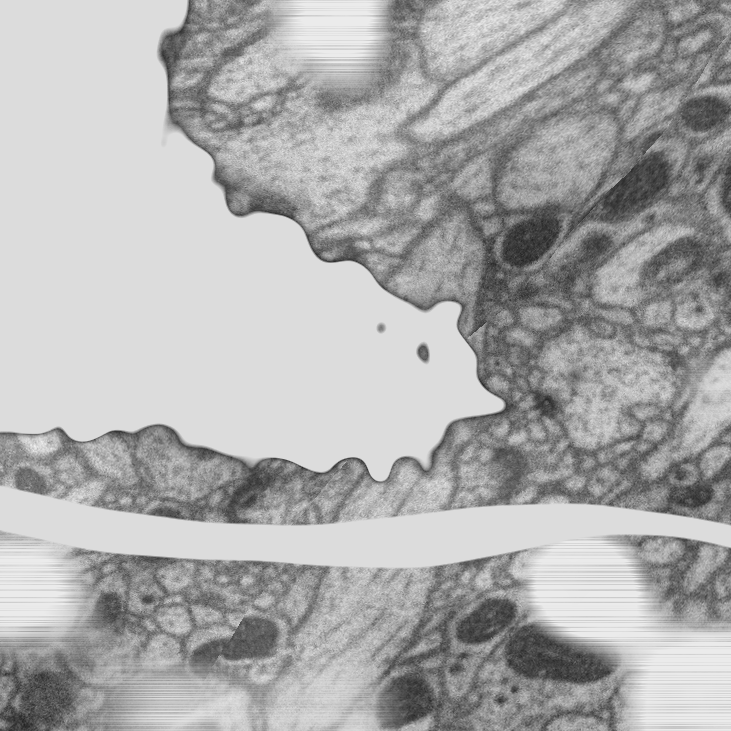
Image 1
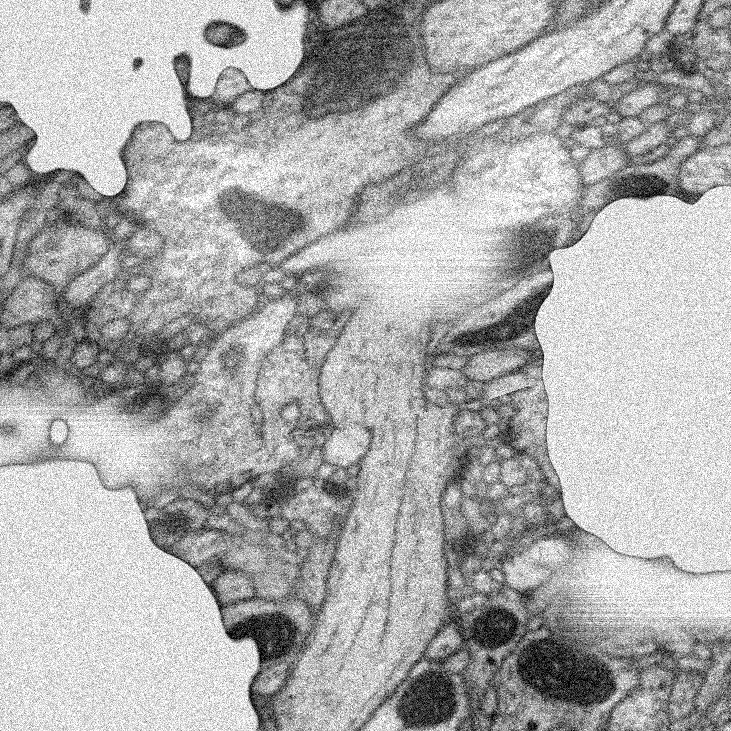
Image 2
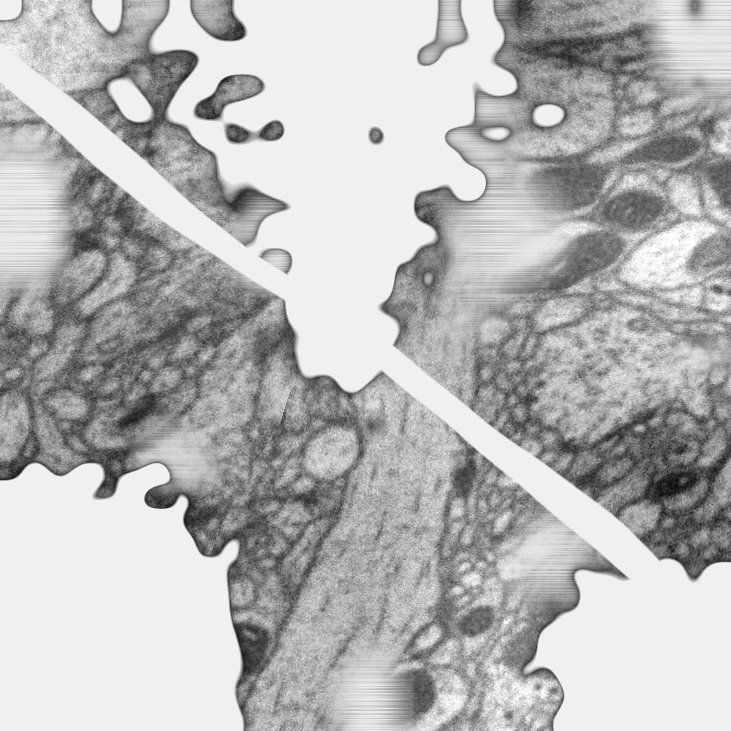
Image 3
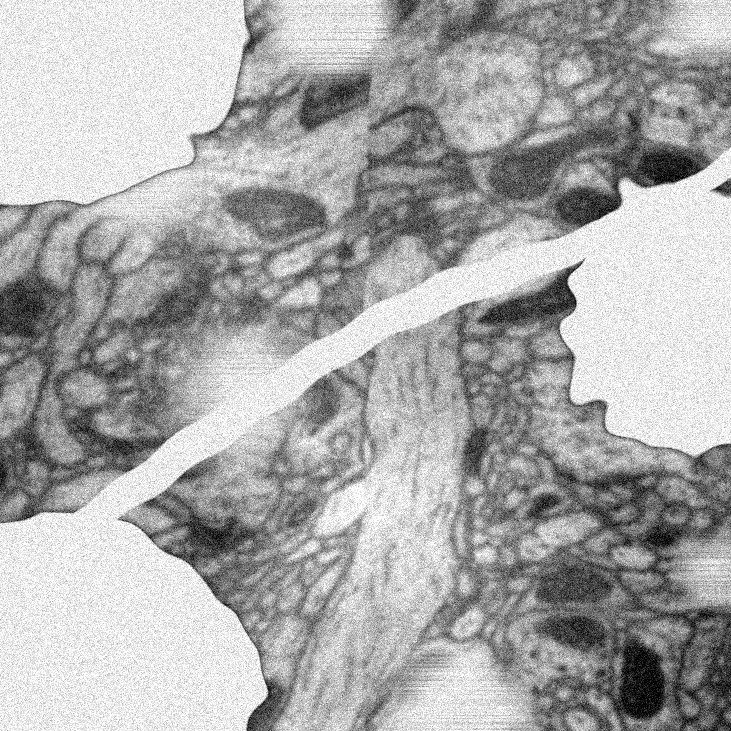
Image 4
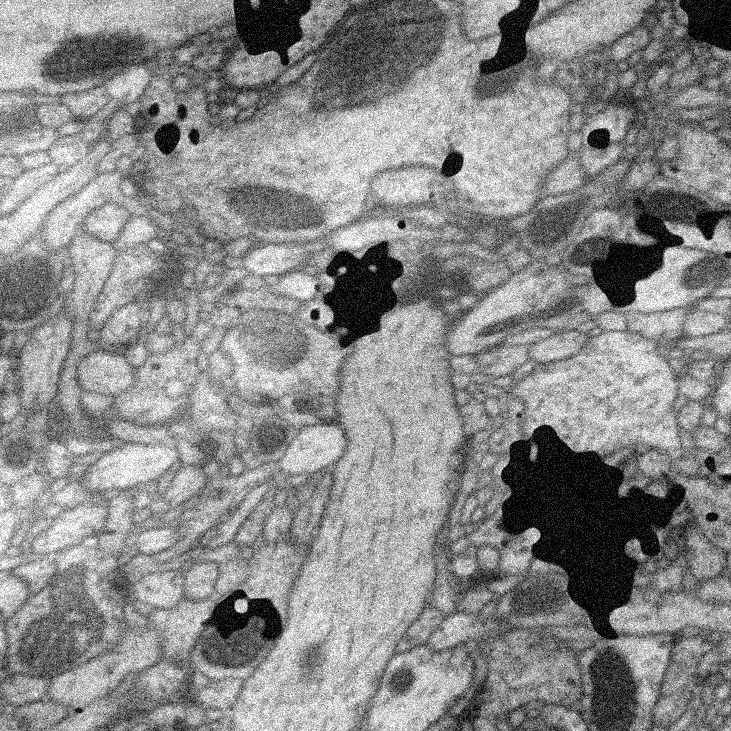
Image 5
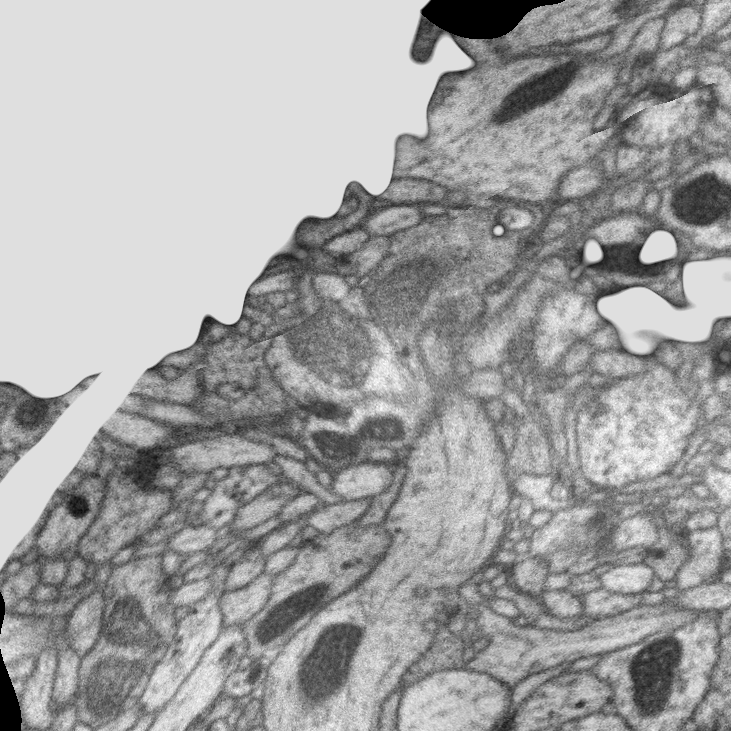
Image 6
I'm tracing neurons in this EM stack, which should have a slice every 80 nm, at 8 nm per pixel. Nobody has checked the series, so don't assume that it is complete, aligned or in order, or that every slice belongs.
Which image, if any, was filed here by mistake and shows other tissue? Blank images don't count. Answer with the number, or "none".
none

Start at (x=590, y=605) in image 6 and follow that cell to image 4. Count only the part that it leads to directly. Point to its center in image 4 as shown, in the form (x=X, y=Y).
(x=635, y=581)

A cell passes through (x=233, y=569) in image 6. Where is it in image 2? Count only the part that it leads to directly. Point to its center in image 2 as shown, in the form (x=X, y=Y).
(x=234, y=588)

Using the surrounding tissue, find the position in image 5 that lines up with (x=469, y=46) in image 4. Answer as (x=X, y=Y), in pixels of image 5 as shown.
(x=494, y=107)

